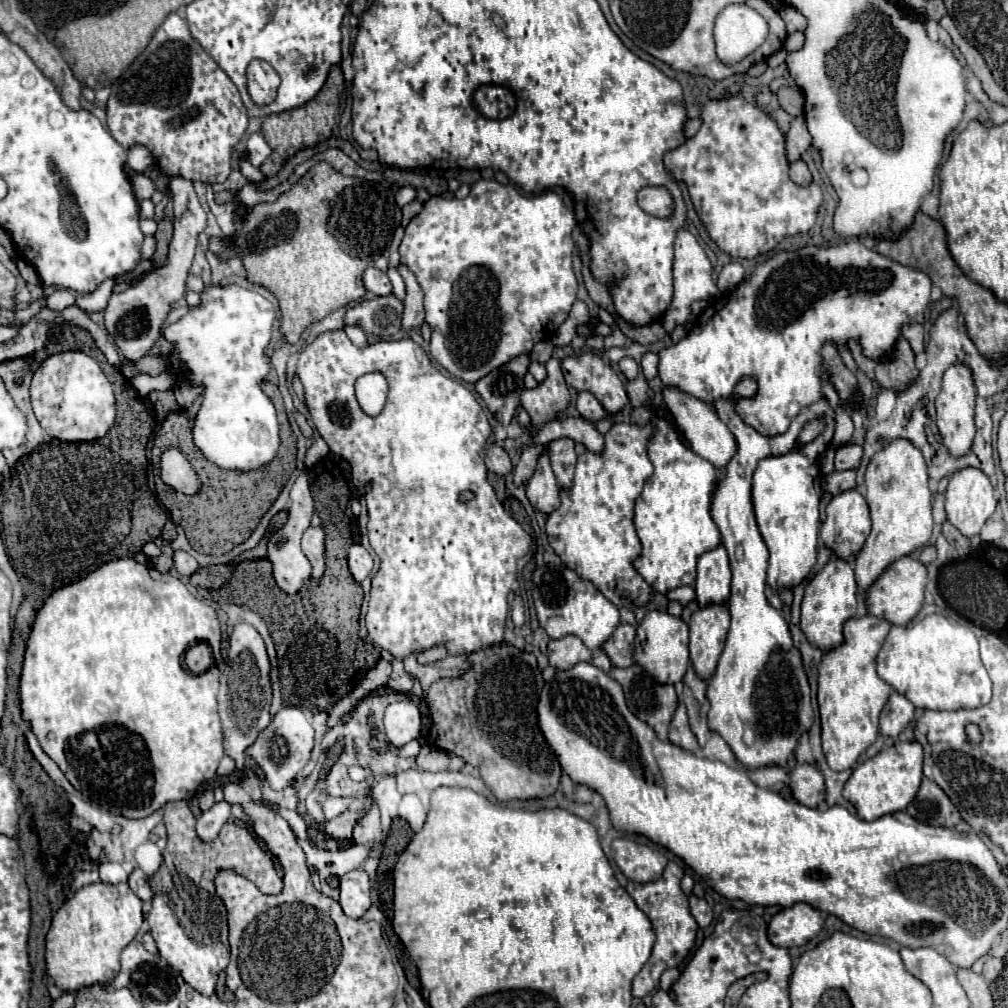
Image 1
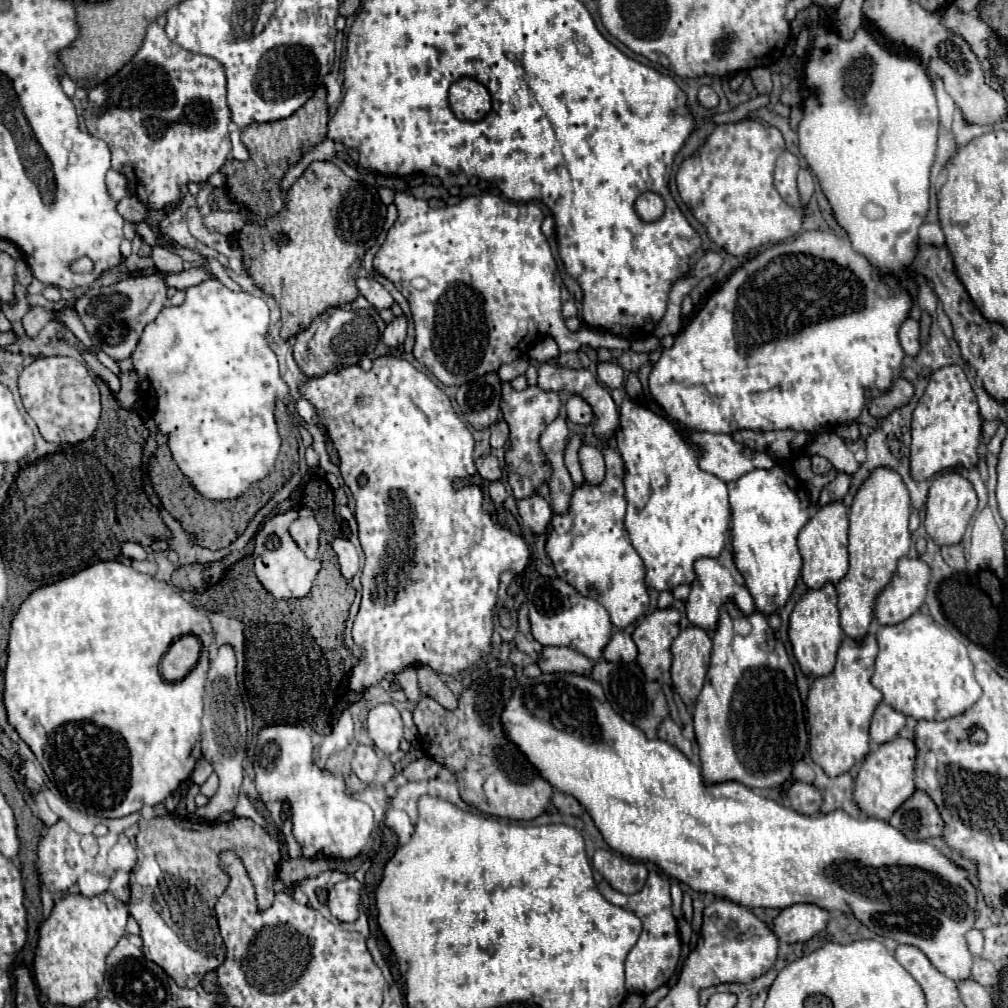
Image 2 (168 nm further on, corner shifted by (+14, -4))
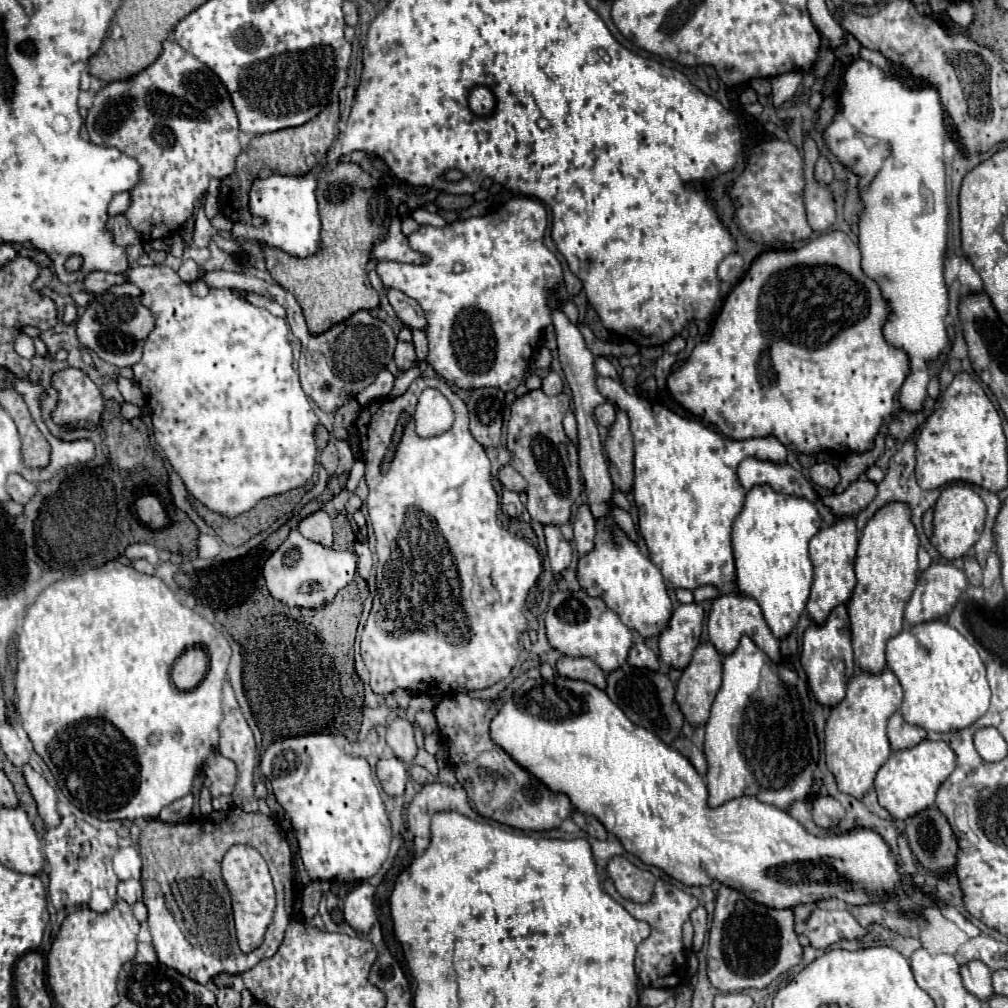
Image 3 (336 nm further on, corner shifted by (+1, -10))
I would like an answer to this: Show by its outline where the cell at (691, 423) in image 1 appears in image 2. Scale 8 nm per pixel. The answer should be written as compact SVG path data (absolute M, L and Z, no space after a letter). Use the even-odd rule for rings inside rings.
M694 430L688 434L688 440L700 452L700 468L718 476L724 482L736 480L740 478L740 474L746 474L756 466L774 466L774 462L766 454L756 452L752 456L750 450L736 444L728 434L710 434Z

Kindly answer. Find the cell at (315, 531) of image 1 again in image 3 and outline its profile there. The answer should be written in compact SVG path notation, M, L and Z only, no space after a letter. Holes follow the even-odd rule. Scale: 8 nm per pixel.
M319 510L299 522L299 532L319 544L331 546L333 544L333 528L331 528L331 518L327 512Z

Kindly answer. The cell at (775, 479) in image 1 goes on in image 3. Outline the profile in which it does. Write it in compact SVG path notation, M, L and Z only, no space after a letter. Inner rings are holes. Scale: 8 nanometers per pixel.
M767 484L753 486L743 510L733 522L731 542L735 554L735 580L741 596L753 596L777 638L785 638L799 622L813 582L813 566L807 544L819 532L821 516L803 498L775 492Z

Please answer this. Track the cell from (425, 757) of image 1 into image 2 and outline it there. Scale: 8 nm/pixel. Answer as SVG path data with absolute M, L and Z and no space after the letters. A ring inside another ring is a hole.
M414 760L412 764L408 764L402 774L408 780L428 780L428 778L436 778L436 774L440 772L440 764L436 764L434 760Z

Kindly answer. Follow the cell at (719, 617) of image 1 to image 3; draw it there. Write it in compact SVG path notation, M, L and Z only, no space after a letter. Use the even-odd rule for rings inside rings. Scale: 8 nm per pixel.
M711 642L699 644L693 652L689 666L683 670L683 674L677 682L677 690L675 690L675 702L679 704L679 710L683 712L685 720L691 726L703 726L707 722L715 694L721 688L721 672L723 672L721 654L715 650L715 646Z

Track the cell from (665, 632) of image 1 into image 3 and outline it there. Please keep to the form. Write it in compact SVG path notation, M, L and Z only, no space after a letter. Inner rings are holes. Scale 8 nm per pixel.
M697 602L681 604L679 608L675 608L669 628L659 636L659 656L665 664L679 670L689 664L691 654L699 644L703 616L705 610Z

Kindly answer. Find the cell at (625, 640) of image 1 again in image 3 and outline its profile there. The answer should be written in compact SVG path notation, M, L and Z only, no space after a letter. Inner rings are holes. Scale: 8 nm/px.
M643 642L635 644L629 652L629 664L637 668L649 668L649 670L659 670L659 658L657 654L647 648Z

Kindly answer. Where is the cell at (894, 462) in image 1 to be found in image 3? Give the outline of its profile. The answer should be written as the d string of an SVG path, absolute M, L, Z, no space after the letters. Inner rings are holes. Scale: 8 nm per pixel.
M901 504L881 508L873 520L863 528L855 558L857 586L847 602L855 666L867 674L881 674L885 670L885 644L903 630L903 610L915 590L917 582L917 550L919 538L909 524L909 512Z

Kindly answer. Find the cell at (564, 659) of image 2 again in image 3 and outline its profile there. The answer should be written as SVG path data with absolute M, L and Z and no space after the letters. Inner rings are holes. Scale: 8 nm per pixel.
M563 656L557 660L557 672L559 672L559 676L571 678L571 680L585 680L585 682L605 690L605 672L589 658Z

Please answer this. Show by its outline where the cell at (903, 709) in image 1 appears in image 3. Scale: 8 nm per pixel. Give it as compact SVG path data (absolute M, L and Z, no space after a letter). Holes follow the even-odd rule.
M895 712L887 724L887 736L889 736L889 744L893 750L905 750L923 742L927 738L927 732L923 728L907 724L903 716Z

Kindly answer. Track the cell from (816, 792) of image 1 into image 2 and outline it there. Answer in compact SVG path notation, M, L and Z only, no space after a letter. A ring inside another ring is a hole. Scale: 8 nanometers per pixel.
M794 782L788 790L788 800L790 806L800 814L814 814L820 810L822 804L820 790L816 790L812 784L806 782Z

